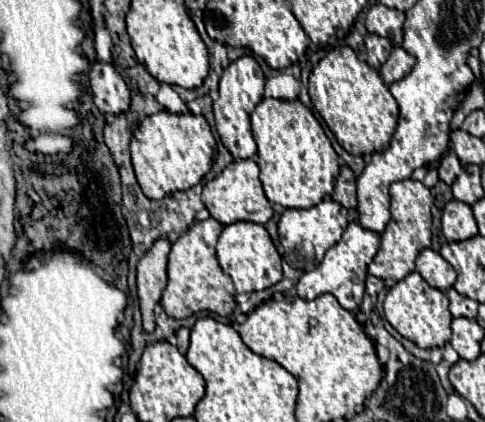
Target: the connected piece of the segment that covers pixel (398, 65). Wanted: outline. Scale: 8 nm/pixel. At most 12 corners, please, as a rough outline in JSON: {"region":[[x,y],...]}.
{"region":[[402,47],[380,67],[384,83],[404,79],[416,59]]}

